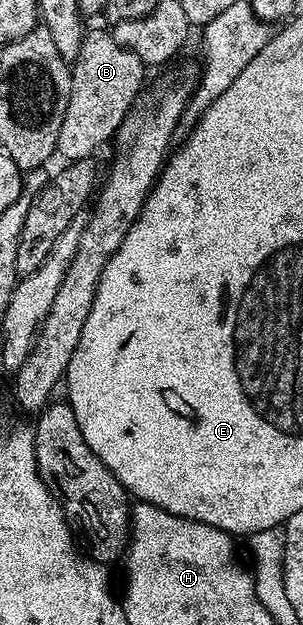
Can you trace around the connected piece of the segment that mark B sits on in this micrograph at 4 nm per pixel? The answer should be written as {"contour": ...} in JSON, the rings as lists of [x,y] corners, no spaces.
{"contour":[[[104,29],[88,30],[84,34],[81,49],[70,68],[69,109],[65,109],[65,121],[61,121],[61,133],[57,133],[55,149],[67,161],[91,159],[102,143],[116,138],[119,127],[136,106],[135,98],[143,87],[145,65],[135,53],[117,45],[110,30]]]}

